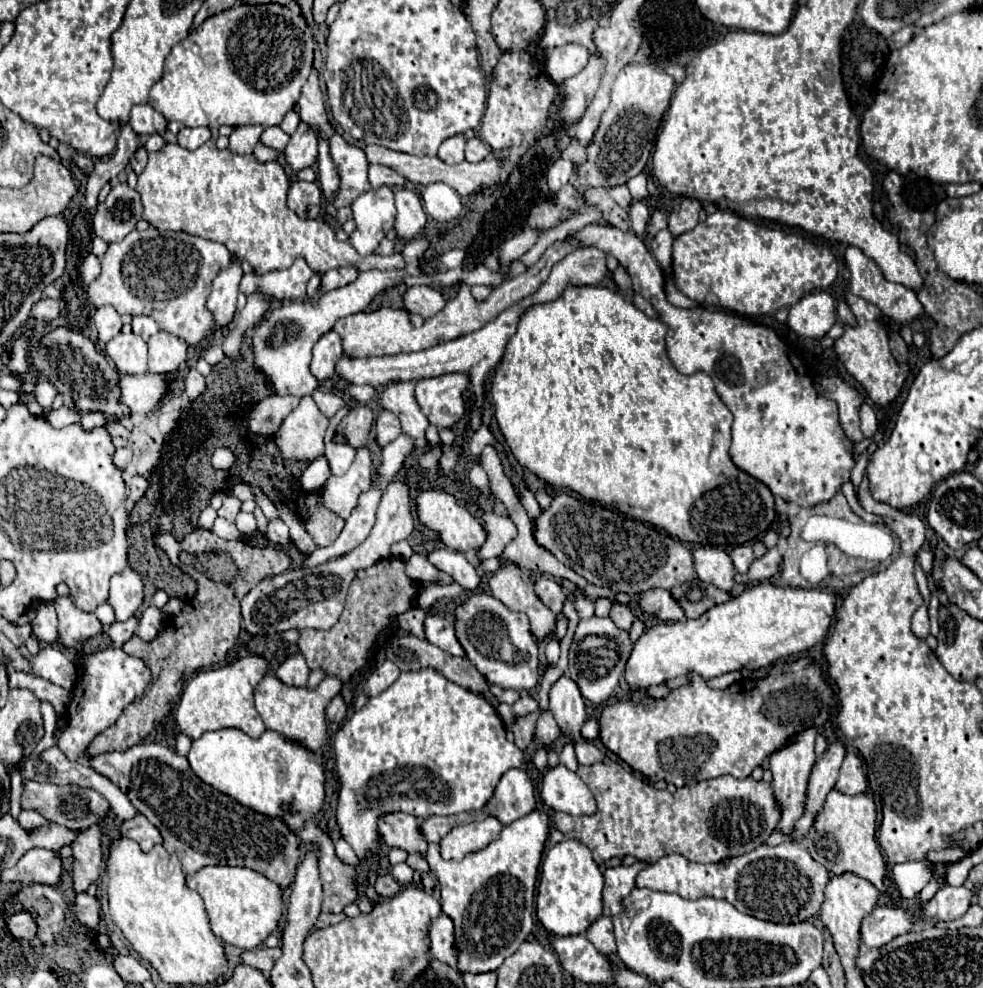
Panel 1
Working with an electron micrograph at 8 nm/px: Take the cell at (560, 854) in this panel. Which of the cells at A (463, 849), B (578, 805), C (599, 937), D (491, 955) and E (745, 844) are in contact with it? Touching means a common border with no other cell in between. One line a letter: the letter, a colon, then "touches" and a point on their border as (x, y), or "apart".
A: apart
B: apart
C: touches (593, 921)
D: touches (536, 886)
E: touches (587, 848)

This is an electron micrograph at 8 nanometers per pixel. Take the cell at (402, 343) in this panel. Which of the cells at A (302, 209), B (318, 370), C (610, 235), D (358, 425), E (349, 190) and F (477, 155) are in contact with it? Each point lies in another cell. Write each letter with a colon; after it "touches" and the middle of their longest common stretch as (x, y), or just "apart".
A: apart
B: touches (341, 339)
C: touches (574, 241)
D: apart
E: apart
F: apart

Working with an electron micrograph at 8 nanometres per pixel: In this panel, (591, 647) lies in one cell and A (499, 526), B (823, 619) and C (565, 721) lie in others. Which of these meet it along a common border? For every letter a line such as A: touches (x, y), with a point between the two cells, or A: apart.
A: apart
B: touches (626, 662)
C: touches (578, 688)

